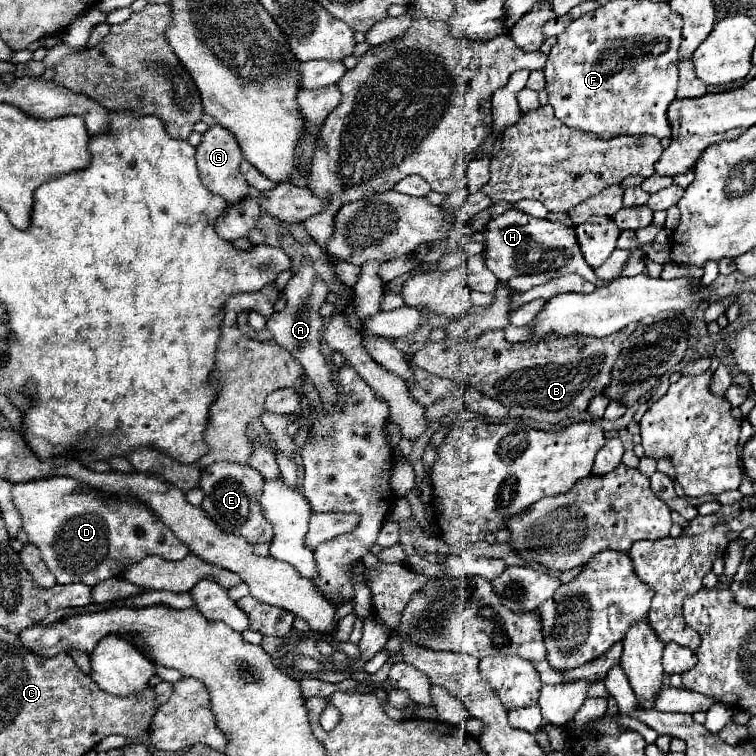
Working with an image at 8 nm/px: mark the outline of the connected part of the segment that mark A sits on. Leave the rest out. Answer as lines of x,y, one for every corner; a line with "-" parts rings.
303,258
301,260
301,270
297,270
295,276
285,286
285,296
287,296
285,310
283,312
273,312
267,318
267,328
271,330
275,342
279,346
283,346
285,350
289,350
291,356
295,360
299,360
299,364
305,368
305,374
307,374
309,382
315,386
321,402
327,404
327,406
337,406
339,404
339,390
337,390
337,384
333,382
331,364
327,362
327,358
321,352
323,320
321,320
321,314
319,314
319,308
325,302
327,294
329,294
329,288
321,280
321,276
315,272
313,262
309,258

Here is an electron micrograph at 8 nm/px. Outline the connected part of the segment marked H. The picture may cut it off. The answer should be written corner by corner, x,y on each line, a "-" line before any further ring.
521,210
505,212
497,218
493,218
485,226
485,266
497,276
497,280
507,284
513,292
525,292
533,286
545,284
553,278
559,278
563,274
579,274
581,278
603,286
609,282
603,282
597,278
593,268
581,258
581,250
577,246
575,230
567,228
561,222
551,220
539,220
529,214
523,214

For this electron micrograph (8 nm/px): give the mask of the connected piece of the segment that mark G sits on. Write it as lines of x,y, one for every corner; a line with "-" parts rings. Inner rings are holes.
213,126
203,134
201,144
197,146
197,168
201,174
201,182
213,192
223,196
227,202
241,202
243,198
249,196
249,184
245,182
243,174
239,172
239,164
243,160
241,148
235,144
237,140
223,128
223,126

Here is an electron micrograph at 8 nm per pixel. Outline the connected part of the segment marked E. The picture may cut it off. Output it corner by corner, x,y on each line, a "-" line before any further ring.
217,462
217,464
209,466
205,470
203,478
201,478
201,490
205,494
201,508
227,534
243,536
243,538
247,538
249,544
271,542
273,540
273,526
261,514
261,504
259,504
261,488
263,488
263,478
251,466
237,466
237,464
231,464
231,462

